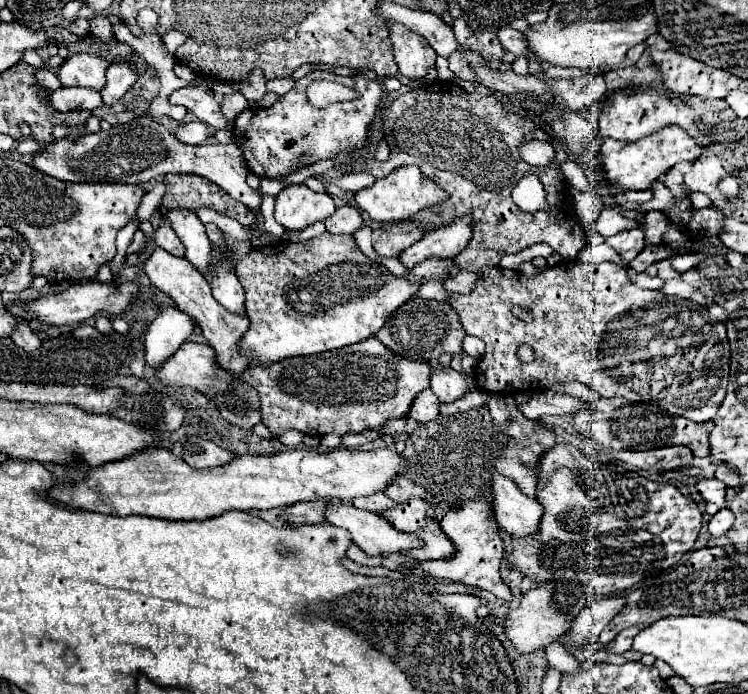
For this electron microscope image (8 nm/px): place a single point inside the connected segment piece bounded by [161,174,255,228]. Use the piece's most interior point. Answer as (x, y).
(188, 191)

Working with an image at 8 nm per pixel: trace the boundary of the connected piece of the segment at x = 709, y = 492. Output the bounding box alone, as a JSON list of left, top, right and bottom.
[697,478,725,508]

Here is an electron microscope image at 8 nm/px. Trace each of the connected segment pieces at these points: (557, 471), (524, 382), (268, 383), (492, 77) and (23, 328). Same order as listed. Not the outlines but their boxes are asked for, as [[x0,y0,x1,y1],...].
[[509,444,701,596],[453,260,731,422],[241,336,429,436],[465,50,551,94],[11,316,41,350]]

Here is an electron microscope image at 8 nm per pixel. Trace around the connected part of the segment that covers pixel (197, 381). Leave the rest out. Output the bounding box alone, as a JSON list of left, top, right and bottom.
[157,342,233,400]

